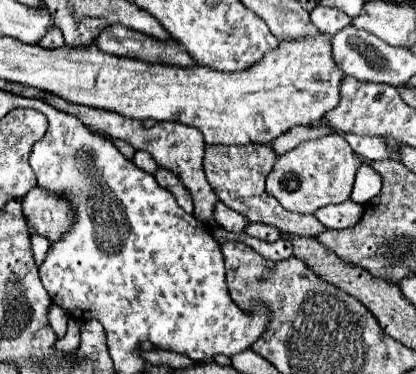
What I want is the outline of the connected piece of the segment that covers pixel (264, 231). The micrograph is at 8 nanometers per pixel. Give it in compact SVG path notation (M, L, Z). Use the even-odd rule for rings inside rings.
M249 222L249 224L247 224L245 234L255 236L255 238L259 238L259 240L267 240L267 242L275 242L275 240L279 240L279 236L281 236L281 232L279 232L275 226L255 224L255 222Z

